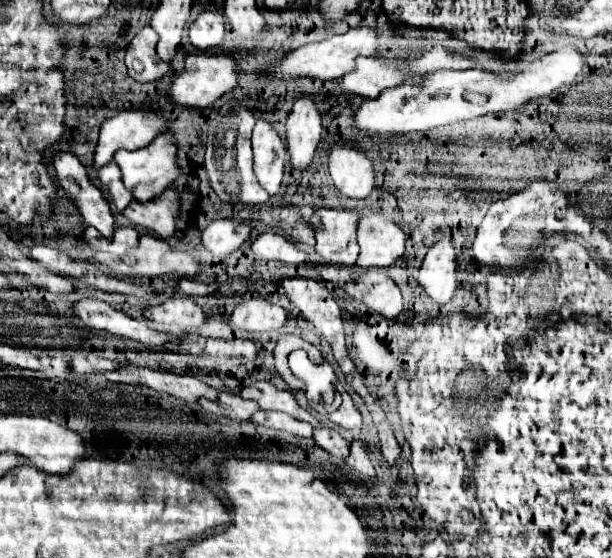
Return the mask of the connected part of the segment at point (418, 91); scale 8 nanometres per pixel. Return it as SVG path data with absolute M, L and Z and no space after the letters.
M559 50L547 54L535 62L531 62L525 70L505 78L489 70L465 70L465 72L435 72L423 84L403 84L397 88L389 88L383 96L375 100L365 100L361 108L353 114L353 122L359 130L367 132L413 132L413 130L429 130L437 126L447 126L459 120L477 118L483 114L505 114L509 110L517 110L523 104L547 96L557 88L571 84L581 68L585 66L585 58L575 50Z

